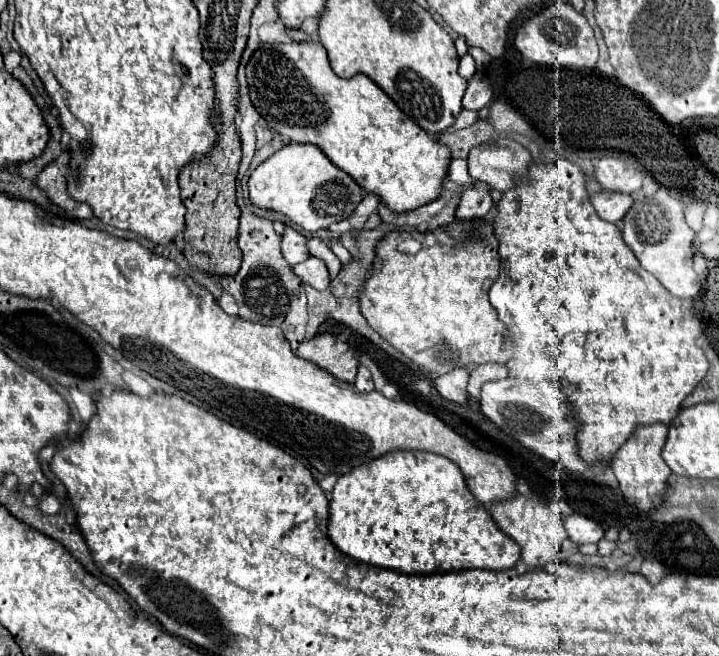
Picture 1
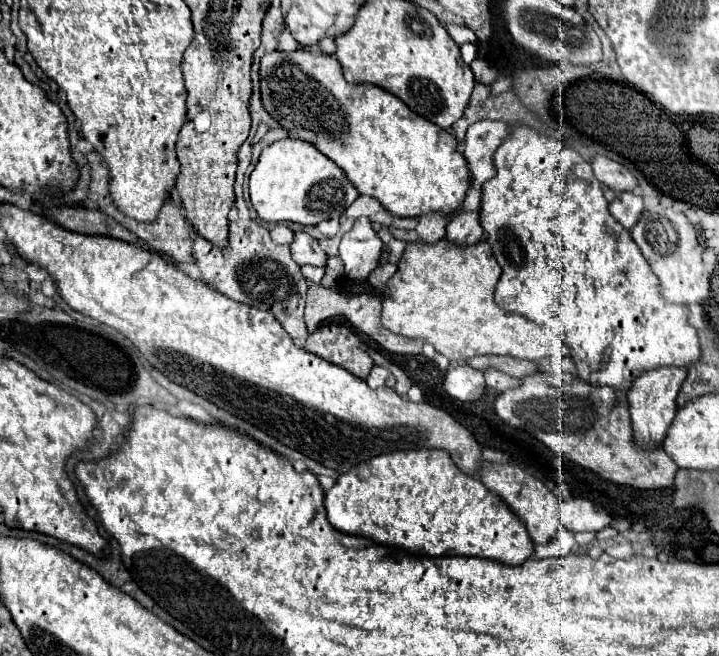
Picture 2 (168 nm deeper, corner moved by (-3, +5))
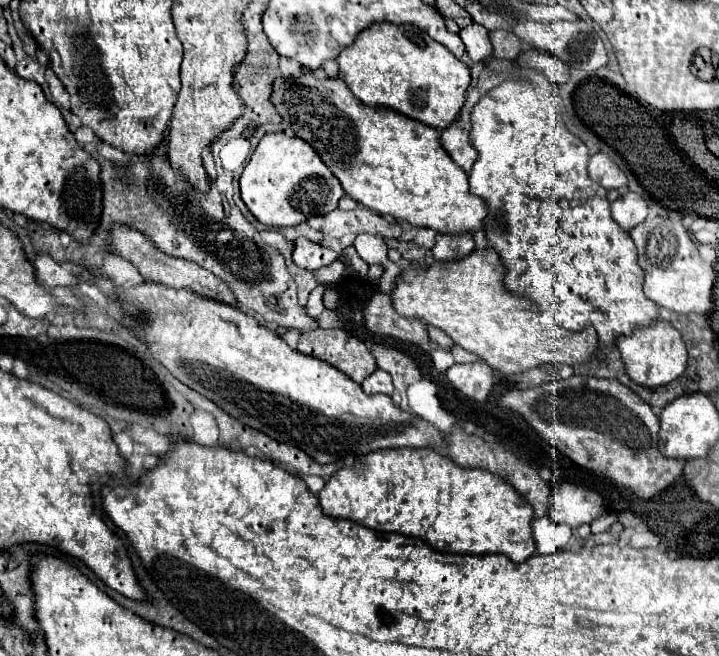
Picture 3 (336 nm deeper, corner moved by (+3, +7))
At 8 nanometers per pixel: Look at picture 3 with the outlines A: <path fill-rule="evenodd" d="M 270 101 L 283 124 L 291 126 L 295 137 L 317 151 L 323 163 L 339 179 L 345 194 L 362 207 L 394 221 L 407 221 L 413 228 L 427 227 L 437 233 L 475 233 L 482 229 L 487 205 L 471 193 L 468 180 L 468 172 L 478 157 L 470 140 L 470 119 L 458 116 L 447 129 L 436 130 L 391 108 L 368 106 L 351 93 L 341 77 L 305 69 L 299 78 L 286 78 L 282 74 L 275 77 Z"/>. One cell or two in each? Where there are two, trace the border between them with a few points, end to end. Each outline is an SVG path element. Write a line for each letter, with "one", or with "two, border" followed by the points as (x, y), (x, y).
A: two, border (441, 131), (439, 136), (440, 145), (467, 173)

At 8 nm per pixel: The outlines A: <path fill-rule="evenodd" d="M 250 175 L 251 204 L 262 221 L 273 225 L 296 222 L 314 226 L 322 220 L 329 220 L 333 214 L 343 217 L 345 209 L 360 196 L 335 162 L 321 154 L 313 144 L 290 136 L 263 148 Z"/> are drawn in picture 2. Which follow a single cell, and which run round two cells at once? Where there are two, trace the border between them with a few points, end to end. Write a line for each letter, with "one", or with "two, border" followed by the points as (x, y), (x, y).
A: one

